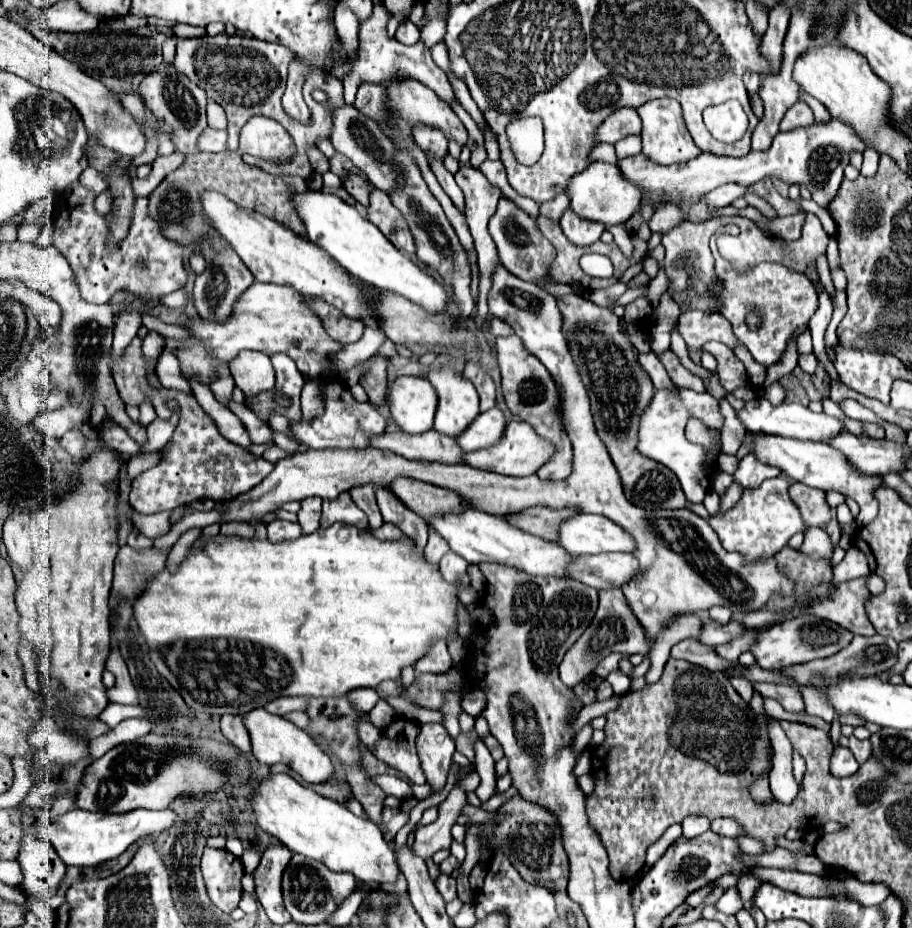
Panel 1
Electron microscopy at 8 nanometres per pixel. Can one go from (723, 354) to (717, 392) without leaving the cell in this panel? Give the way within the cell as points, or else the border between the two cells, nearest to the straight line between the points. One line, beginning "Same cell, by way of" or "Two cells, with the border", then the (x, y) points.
Two cells, with the border (716, 371), (718, 373), (721, 385), (727, 390), (728, 394)

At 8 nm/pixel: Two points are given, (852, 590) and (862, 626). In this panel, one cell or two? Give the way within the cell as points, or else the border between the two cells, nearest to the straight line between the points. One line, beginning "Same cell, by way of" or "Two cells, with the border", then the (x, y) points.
Same cell, by way of (858, 606)

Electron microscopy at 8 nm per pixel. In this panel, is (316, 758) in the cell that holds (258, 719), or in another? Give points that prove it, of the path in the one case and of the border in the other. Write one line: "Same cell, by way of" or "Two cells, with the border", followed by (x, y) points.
Same cell, by way of (286, 740)

